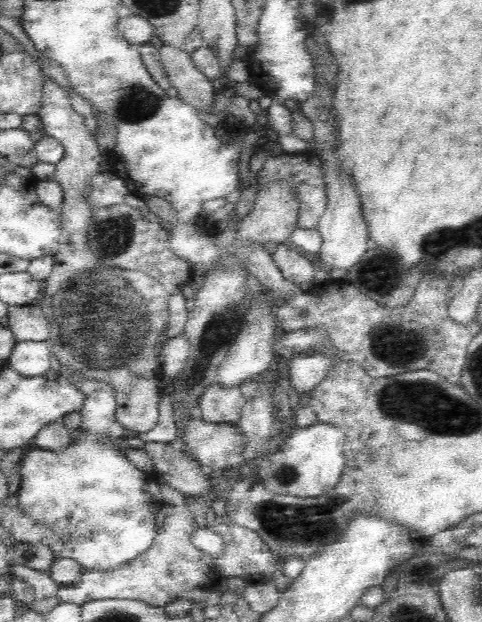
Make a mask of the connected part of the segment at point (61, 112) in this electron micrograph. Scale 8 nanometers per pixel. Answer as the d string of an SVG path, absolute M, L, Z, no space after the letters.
M45 78L42 105L37 112L43 134L55 138L64 148L63 158L54 164L53 178L64 190L61 236L57 254L53 256L51 274L42 285L43 298L39 299L43 314L50 323L46 343L50 354L63 366L113 387L118 424L134 433L147 433L157 425L161 390L166 384L160 355L153 348L164 339L170 294L149 274L105 266L89 249L87 222L95 209L89 205L85 190L89 180L99 172L103 155L97 139L85 125L84 116L73 110L69 90L70 86L61 86L52 78Z

